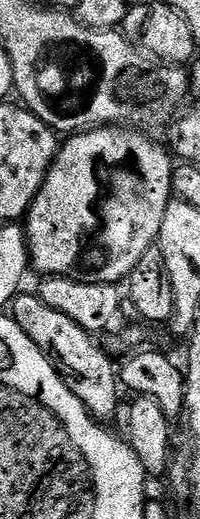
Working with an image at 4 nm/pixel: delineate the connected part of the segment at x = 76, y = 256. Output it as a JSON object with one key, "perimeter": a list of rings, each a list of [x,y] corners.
{"perimeter":[[[129,126],[91,128],[70,135],[66,139],[69,141],[58,147],[57,157],[23,220],[29,262],[34,273],[42,272],[40,275],[45,278],[74,276],[92,281],[93,239],[97,236],[97,244],[101,247],[101,265],[97,268],[96,283],[120,285],[128,281],[139,258],[143,258],[143,254],[158,243],[163,214],[173,196],[175,160],[168,151],[165,153],[163,149],[156,148],[147,137],[137,132],[140,131]]]}

